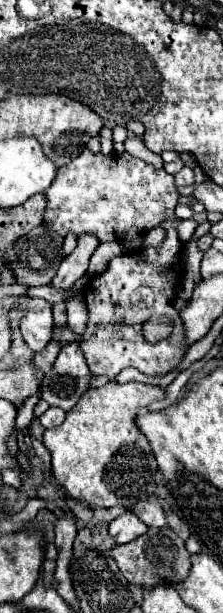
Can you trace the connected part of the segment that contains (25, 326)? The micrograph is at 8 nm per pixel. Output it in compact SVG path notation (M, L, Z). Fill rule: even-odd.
M28 297L28 309L20 321L20 333L26 345L38 353L50 341L52 305L40 297Z

